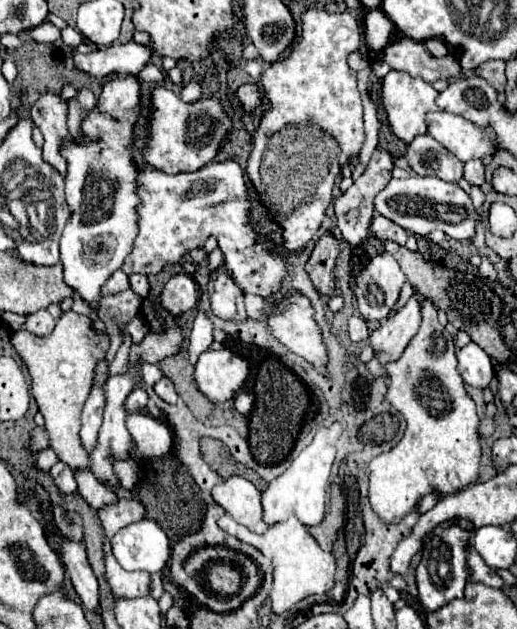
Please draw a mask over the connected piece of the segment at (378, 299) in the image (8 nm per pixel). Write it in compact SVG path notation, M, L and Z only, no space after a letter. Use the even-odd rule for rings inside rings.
M386 250L368 258L354 274L354 296L364 320L384 320L398 300L406 276Z

